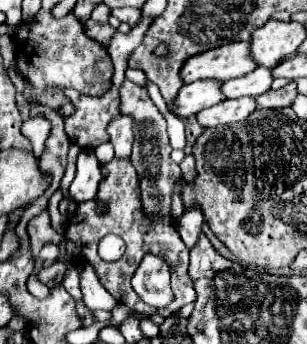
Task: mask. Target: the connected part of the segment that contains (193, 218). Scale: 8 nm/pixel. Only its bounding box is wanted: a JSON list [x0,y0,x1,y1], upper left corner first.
[176,206,204,248]

